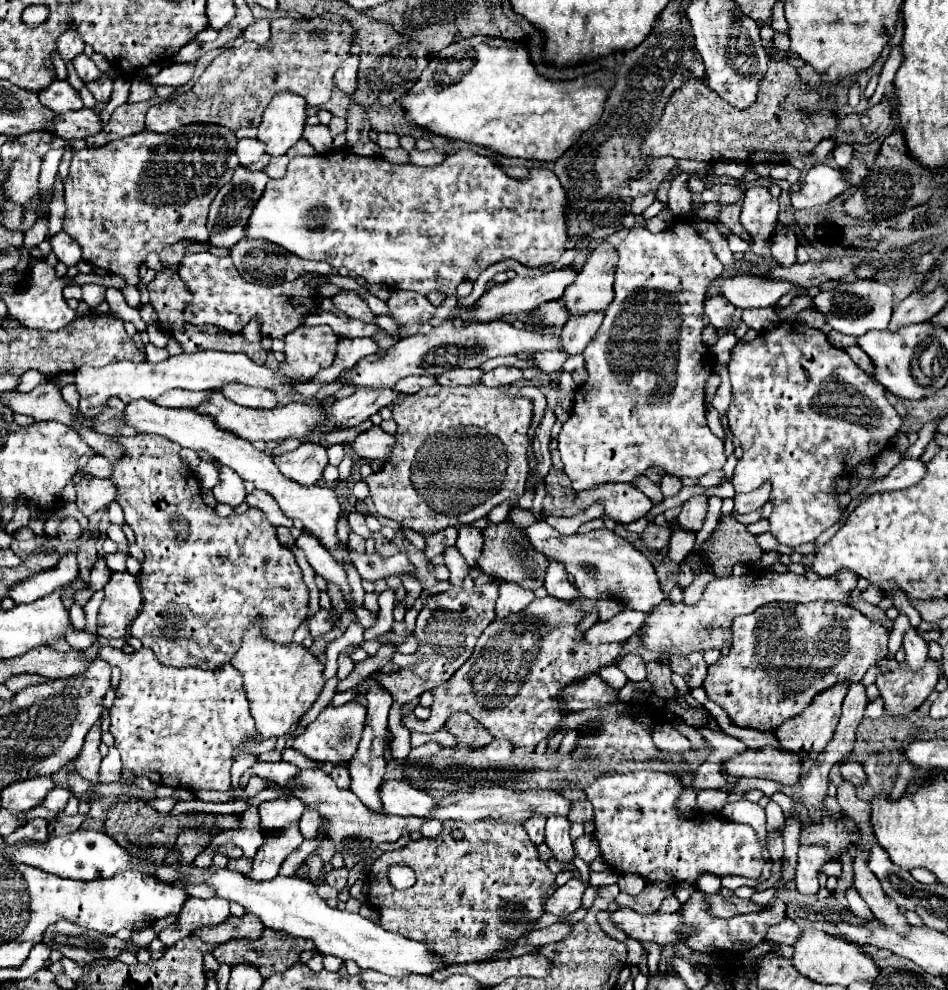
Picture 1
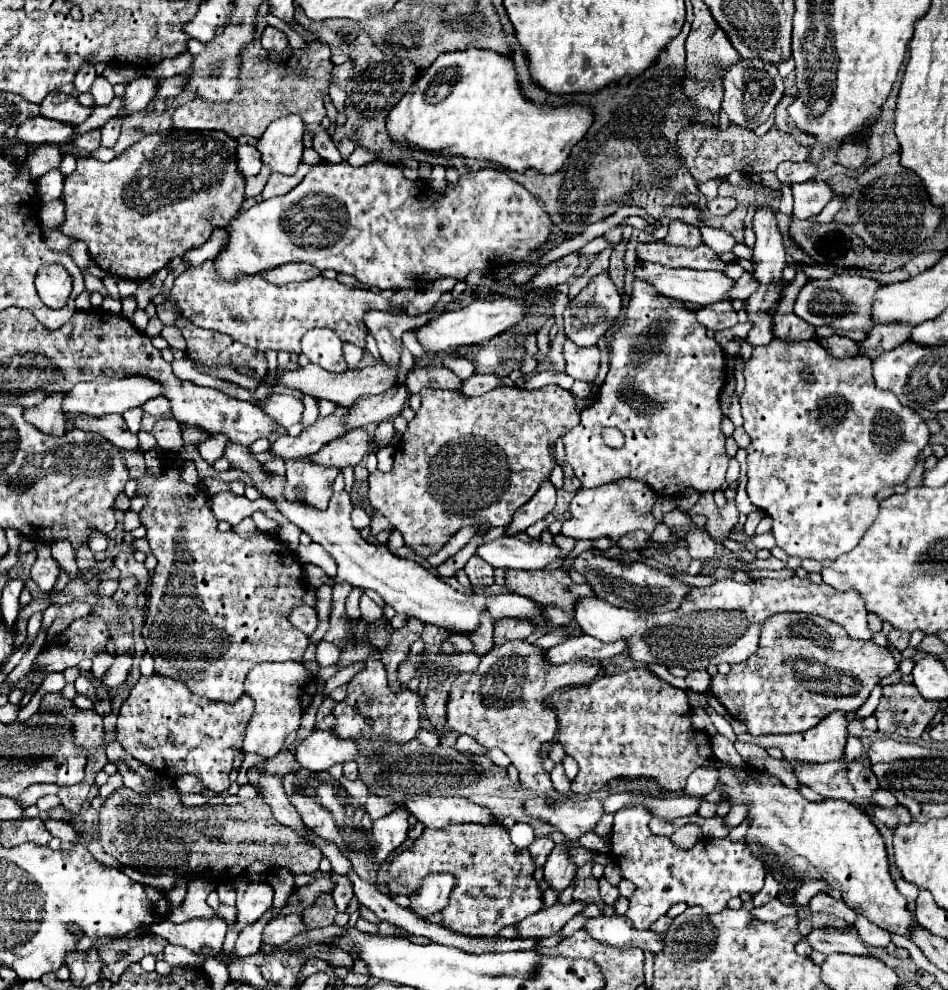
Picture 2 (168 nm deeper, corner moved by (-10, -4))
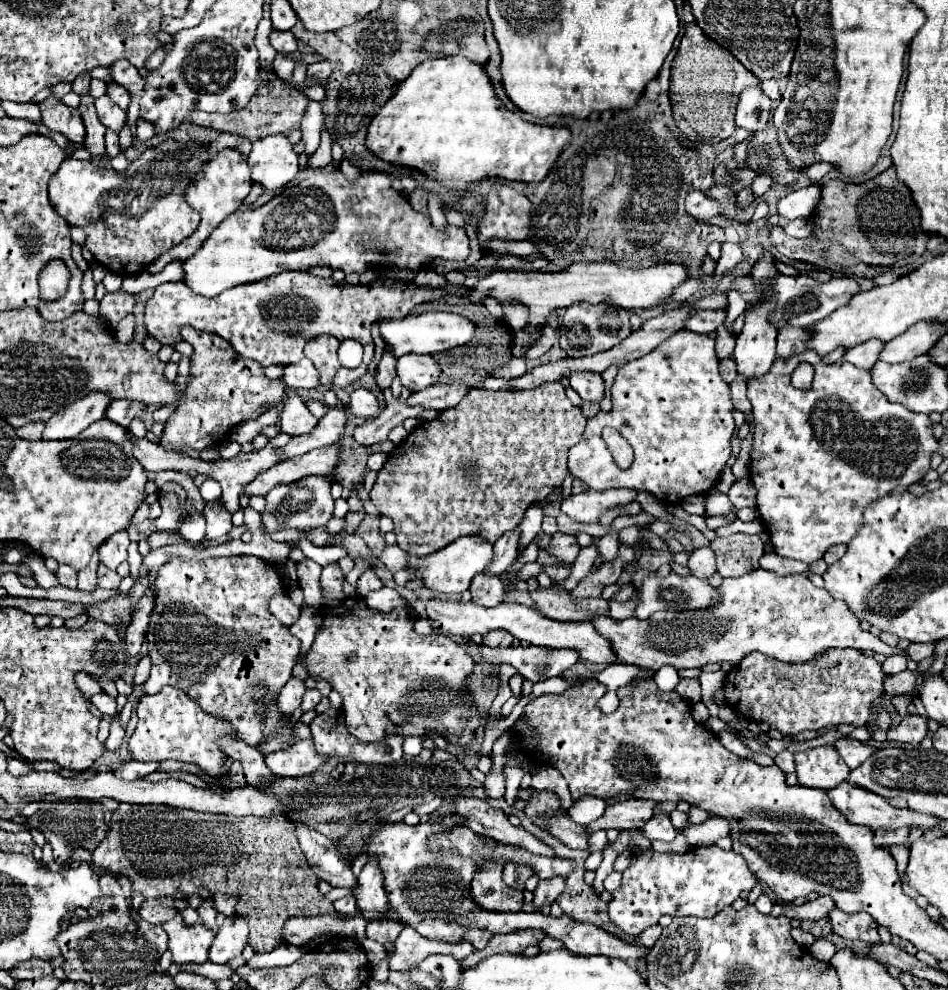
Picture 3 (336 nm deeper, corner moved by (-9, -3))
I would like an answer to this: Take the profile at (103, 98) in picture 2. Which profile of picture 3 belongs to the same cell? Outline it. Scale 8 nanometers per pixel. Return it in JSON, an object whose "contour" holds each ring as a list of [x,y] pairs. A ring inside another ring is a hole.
{"contour":[[[107,95],[99,97],[99,99],[95,101],[95,107],[97,107],[97,117],[99,117],[99,121],[101,121],[107,129],[111,129],[111,131],[115,131],[115,133],[119,133],[119,131],[123,129],[125,119],[127,119],[127,113],[125,113],[121,107],[117,107],[115,103],[111,103],[111,99],[109,99]]]}

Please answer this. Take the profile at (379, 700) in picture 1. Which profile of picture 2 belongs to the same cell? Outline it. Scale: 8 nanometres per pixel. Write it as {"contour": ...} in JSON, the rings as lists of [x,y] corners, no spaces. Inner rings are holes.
{"contour":[[[398,806],[392,812],[384,814],[382,818],[374,820],[374,826],[372,826],[372,836],[376,842],[374,860],[378,862],[378,866],[408,838],[408,830],[410,830],[408,818],[410,814],[406,812],[406,808]]]}

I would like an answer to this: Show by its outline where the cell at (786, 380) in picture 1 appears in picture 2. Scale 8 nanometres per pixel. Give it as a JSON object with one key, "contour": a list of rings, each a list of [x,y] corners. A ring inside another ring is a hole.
{"contour":[[[774,338],[770,344],[766,346],[756,346],[752,356],[746,360],[744,364],[744,392],[740,396],[740,404],[742,404],[742,418],[744,418],[744,430],[750,436],[750,446],[748,446],[748,486],[746,492],[752,500],[754,506],[758,506],[760,510],[764,510],[768,516],[772,516],[774,526],[774,538],[776,544],[788,552],[788,556],[798,556],[798,558],[812,558],[812,560],[836,560],[838,556],[850,552],[858,540],[864,536],[866,528],[870,528],[870,524],[876,520],[878,516],[878,500],[876,500],[876,492],[886,488],[886,486],[894,486],[894,484],[902,484],[908,474],[912,472],[920,450],[928,444],[928,428],[924,424],[924,420],[910,408],[904,408],[898,398],[894,396],[894,392],[888,390],[878,390],[874,386],[874,378],[872,378],[872,360],[866,356],[850,356],[850,358],[834,358],[826,352],[826,348],[818,342],[818,340],[800,340],[800,342],[786,342],[780,338]],[[804,368],[808,368],[808,372],[812,374],[812,380],[804,378]]]}

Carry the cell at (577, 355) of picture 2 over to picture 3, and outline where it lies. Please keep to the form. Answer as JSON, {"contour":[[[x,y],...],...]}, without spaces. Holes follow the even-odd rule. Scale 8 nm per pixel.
{"contour":[[[573,373],[569,377],[569,383],[571,387],[579,393],[579,397],[583,401],[589,401],[589,403],[599,403],[603,397],[605,397],[605,391],[603,391],[603,379],[599,373]]]}

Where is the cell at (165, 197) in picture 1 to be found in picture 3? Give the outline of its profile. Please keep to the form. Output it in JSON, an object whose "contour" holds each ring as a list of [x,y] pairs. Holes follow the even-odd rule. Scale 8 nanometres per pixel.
{"contour":[[[165,141],[143,151],[125,173],[99,169],[91,161],[67,157],[49,181],[55,211],[87,235],[85,247],[109,271],[127,277],[143,271],[159,255],[187,239],[199,225],[199,215],[185,205],[185,183],[201,163],[209,161],[207,147]]]}

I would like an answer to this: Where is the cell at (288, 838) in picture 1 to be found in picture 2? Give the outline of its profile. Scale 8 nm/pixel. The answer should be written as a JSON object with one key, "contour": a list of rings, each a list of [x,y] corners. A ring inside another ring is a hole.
{"contour":[[[238,876],[232,882],[232,888],[238,894],[238,930],[256,922],[272,906],[274,888],[268,882],[252,882],[246,876]]]}

